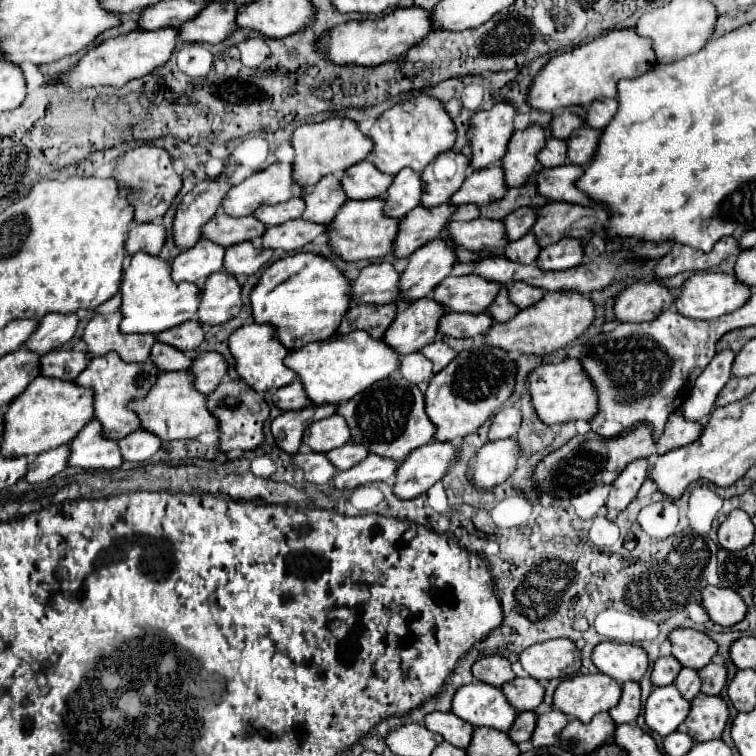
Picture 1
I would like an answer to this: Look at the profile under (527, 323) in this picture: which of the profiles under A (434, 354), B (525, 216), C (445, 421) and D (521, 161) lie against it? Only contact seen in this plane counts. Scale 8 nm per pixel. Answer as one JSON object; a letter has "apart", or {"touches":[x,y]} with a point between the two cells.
{"A":"apart","B":"apart","C":{"touches":[495,345]},"D":"apart"}

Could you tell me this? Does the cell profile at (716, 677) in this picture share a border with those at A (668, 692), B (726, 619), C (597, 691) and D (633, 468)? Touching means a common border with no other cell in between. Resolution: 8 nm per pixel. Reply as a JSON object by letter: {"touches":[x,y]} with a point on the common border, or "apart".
{"A":"apart","B":"apart","C":"apart","D":"apart"}

